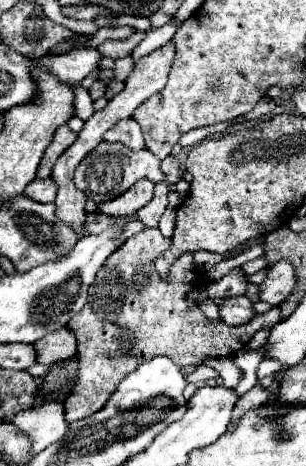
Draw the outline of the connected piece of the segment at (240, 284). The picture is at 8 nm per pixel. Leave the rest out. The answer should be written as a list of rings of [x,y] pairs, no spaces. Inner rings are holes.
[[[232,269],[222,281],[212,281],[208,285],[208,297],[212,299],[228,299],[228,297],[238,297],[244,295],[248,287],[248,279],[242,273],[242,269]]]

